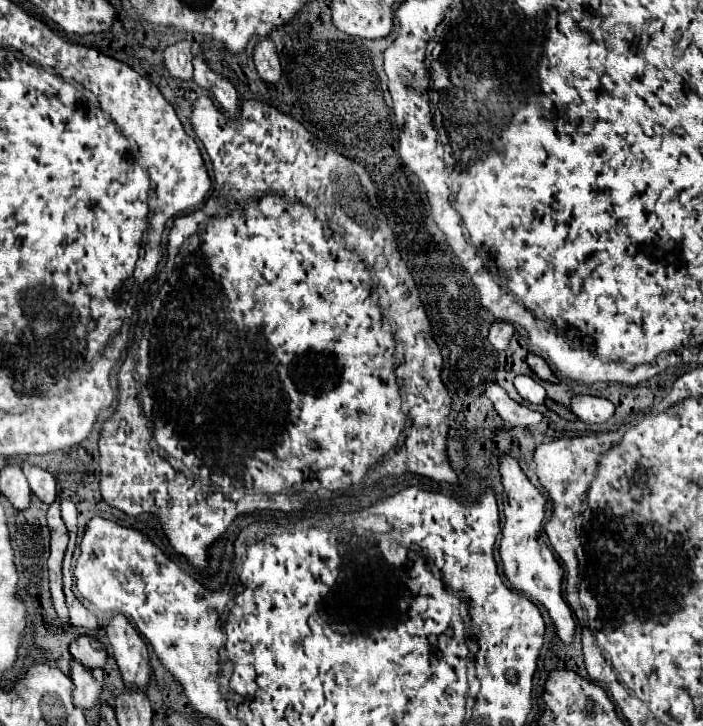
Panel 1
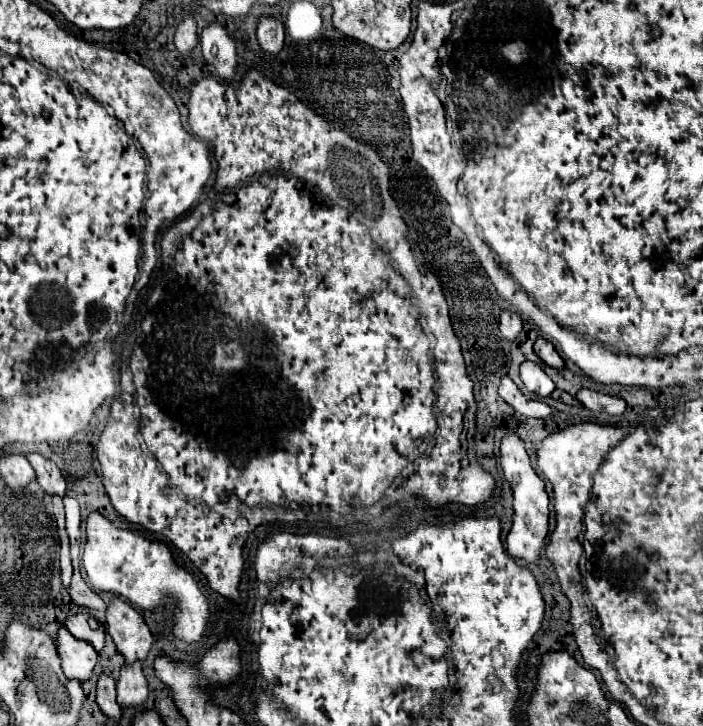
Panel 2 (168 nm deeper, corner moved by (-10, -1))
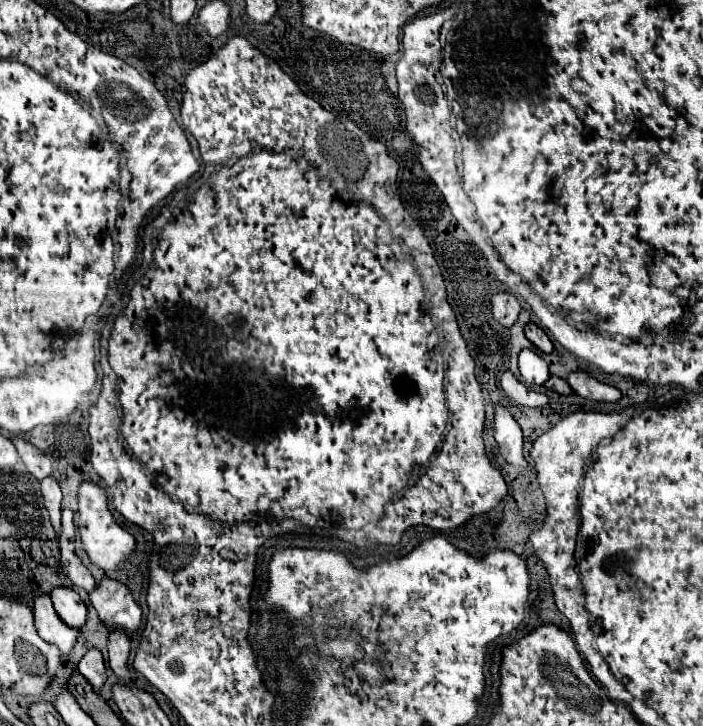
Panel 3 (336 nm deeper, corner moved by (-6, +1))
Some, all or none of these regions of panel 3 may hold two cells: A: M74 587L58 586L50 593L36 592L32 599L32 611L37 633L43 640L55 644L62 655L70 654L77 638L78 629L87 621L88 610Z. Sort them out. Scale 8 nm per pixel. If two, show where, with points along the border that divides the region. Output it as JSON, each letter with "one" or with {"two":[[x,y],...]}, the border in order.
{"A":{"two":[[49,593],[48,596],[56,613],[69,625],[77,629]]}}

